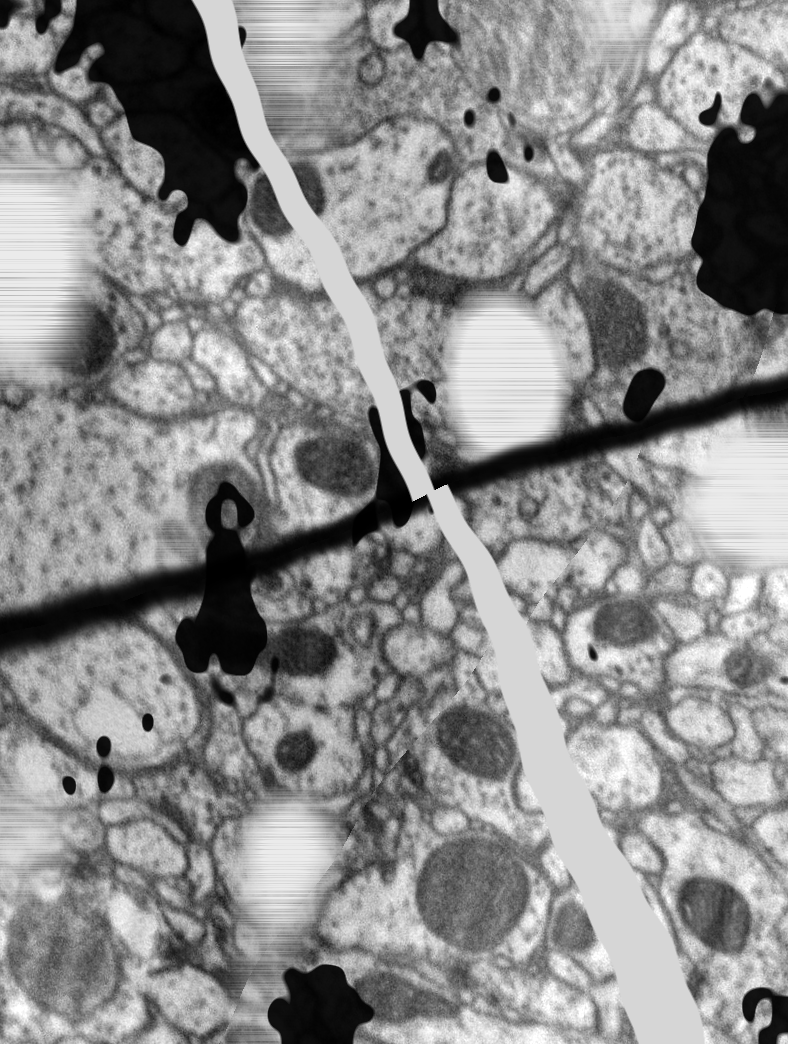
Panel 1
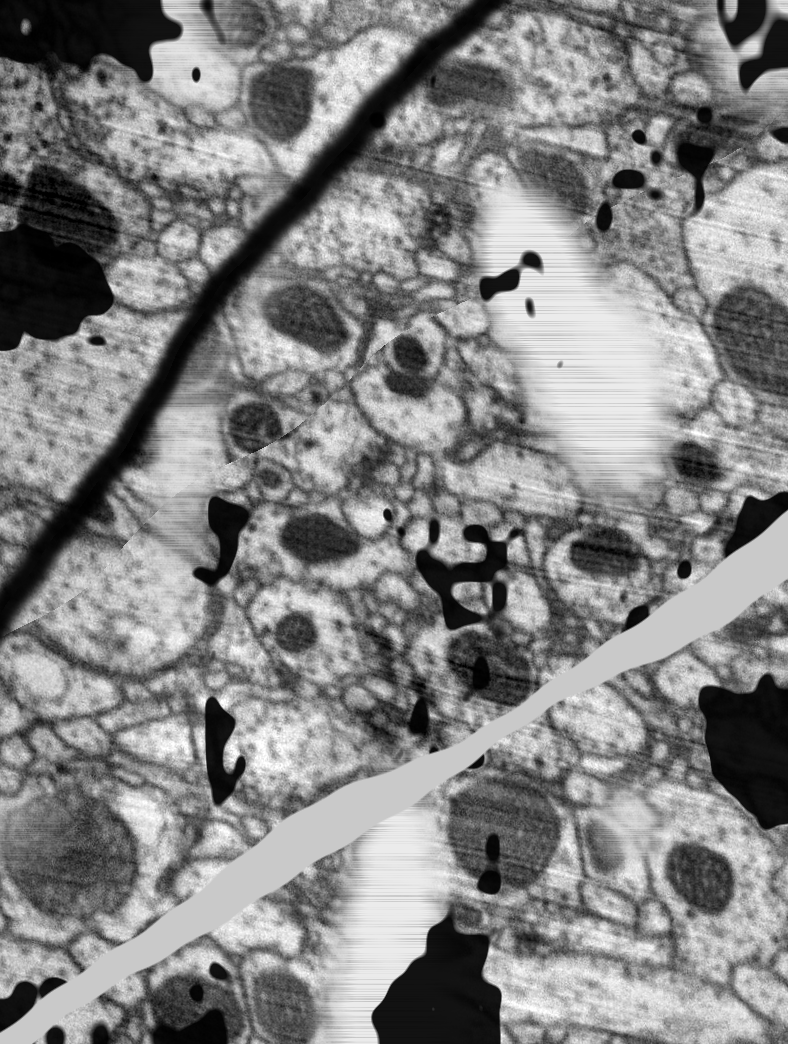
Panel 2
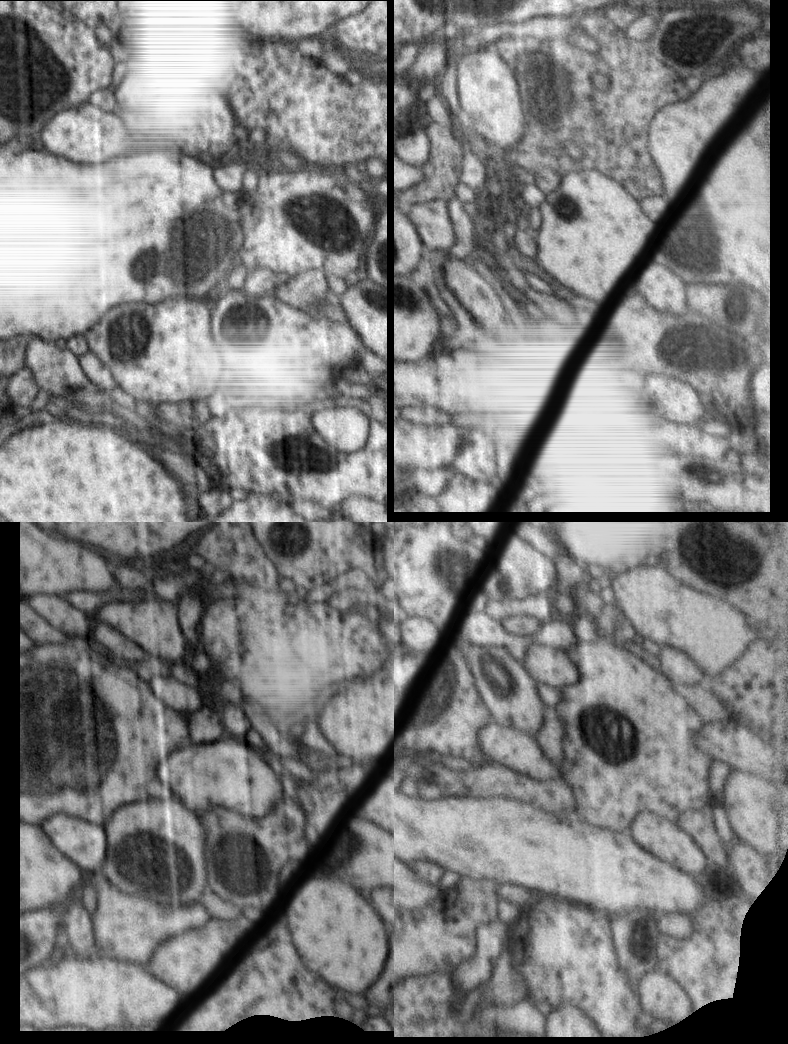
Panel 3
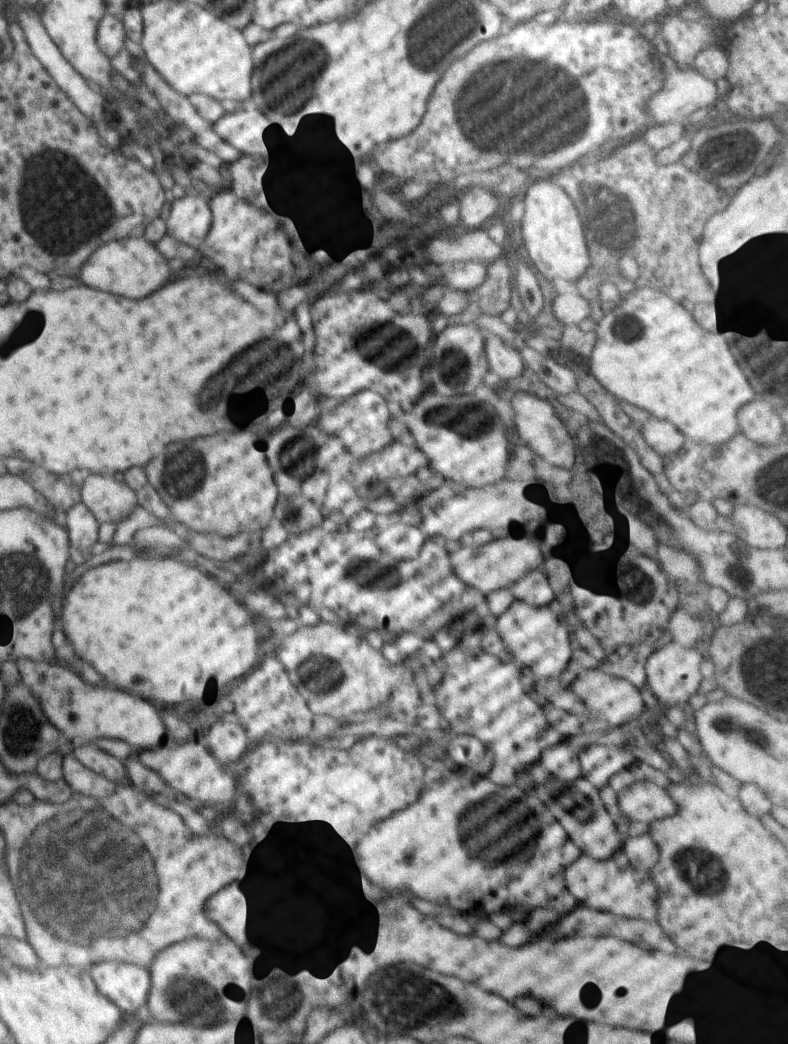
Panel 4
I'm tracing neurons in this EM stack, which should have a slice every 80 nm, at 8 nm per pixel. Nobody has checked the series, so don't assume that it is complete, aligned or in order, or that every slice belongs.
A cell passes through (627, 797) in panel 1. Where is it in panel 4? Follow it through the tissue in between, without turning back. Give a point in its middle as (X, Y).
(616, 702)

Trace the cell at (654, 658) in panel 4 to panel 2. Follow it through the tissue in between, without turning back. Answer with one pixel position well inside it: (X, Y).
(684, 681)

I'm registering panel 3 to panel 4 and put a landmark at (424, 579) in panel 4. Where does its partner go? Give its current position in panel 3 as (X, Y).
(377, 462)

